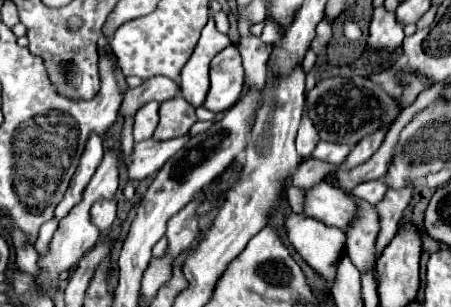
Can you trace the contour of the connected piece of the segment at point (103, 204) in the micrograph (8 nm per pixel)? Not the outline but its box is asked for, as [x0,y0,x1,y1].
[90,198,116,230]

